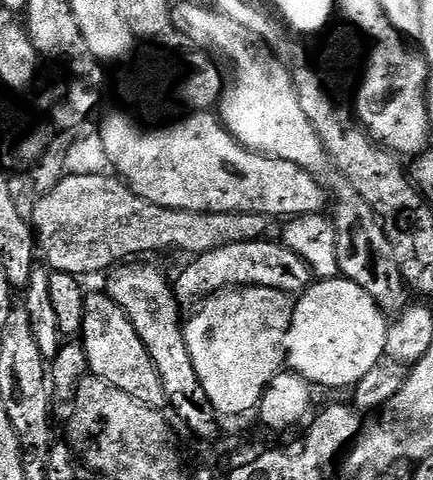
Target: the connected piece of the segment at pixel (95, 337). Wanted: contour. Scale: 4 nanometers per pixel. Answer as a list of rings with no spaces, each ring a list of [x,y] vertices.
[[[105,291],[86,292],[85,314],[79,339],[85,346],[89,373],[92,376],[107,379],[107,383],[115,383],[119,391],[127,391],[127,395],[135,395],[135,399],[148,405],[161,407],[166,404],[163,383],[147,347],[136,334],[131,319],[121,309],[119,303],[113,301]]]

